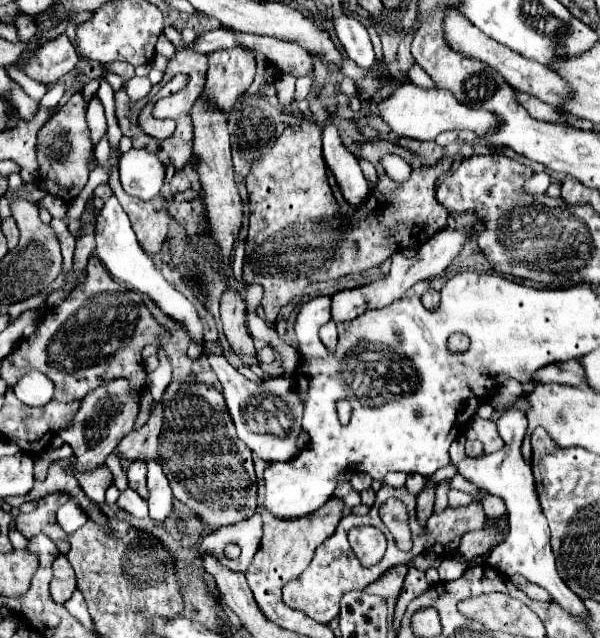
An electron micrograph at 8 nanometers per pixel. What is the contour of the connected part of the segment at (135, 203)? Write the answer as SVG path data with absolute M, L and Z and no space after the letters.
M114 165L108 170L108 176L110 176L108 184L112 186L120 204L124 206L124 212L128 214L128 218L132 222L132 228L138 236L140 246L148 254L160 252L162 244L168 238L168 228L170 228L170 220L172 220L170 212L168 212L168 200L160 194L148 202L128 196L120 184L118 165Z

